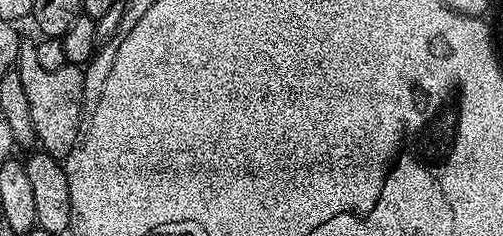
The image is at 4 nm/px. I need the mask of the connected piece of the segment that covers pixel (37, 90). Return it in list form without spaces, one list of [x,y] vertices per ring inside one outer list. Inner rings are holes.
[[[19,44],[16,68],[24,95],[28,95],[28,108],[32,111],[34,137],[39,141],[41,152],[64,159],[78,142],[84,128],[82,96],[84,95],[84,72],[79,66],[66,64],[60,71],[44,71],[36,59],[34,45]]]

